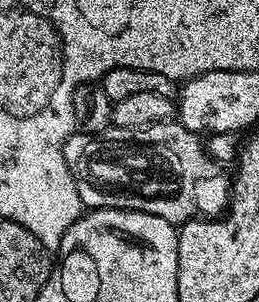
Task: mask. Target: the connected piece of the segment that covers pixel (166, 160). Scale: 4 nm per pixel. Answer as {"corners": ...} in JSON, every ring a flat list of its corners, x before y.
{"corners":[[177,121,140,129,120,129,111,125,99,135,75,133,66,141,62,152,66,170,72,173,72,181,76,181,82,206,86,209,115,207,121,211,152,213,164,217,164,221,181,225,189,219,221,216,232,198,232,179,227,168,209,155,207,144,199,136]]}

